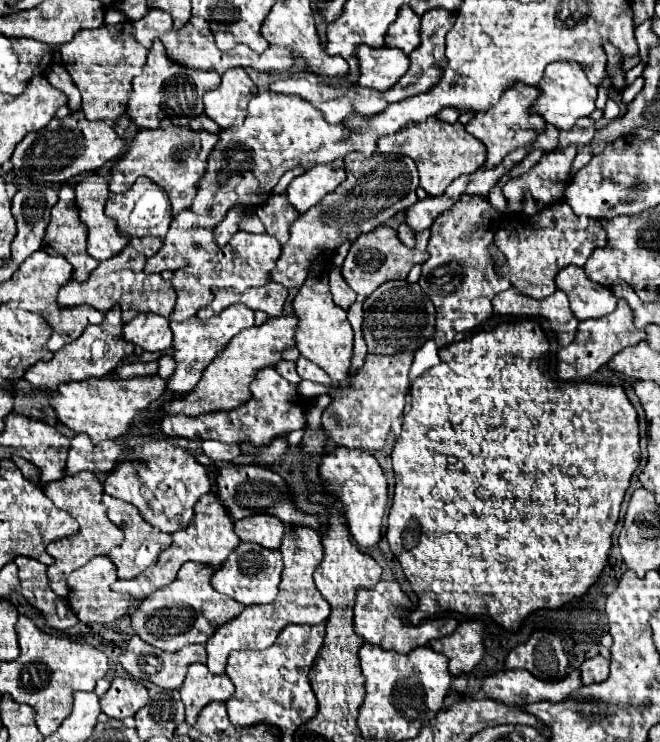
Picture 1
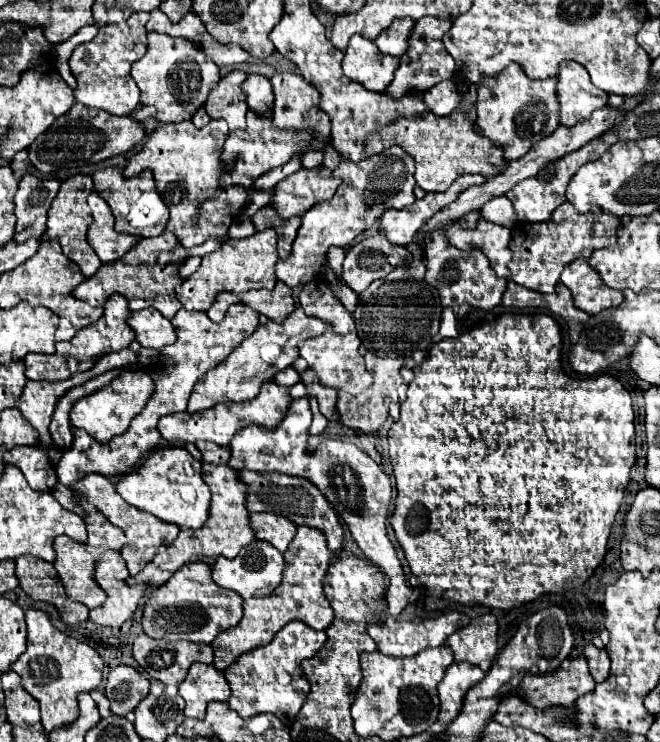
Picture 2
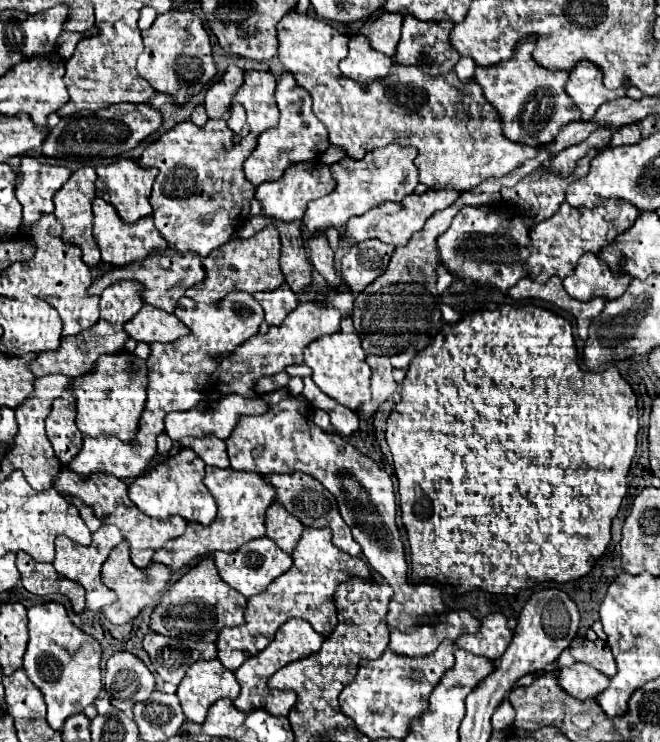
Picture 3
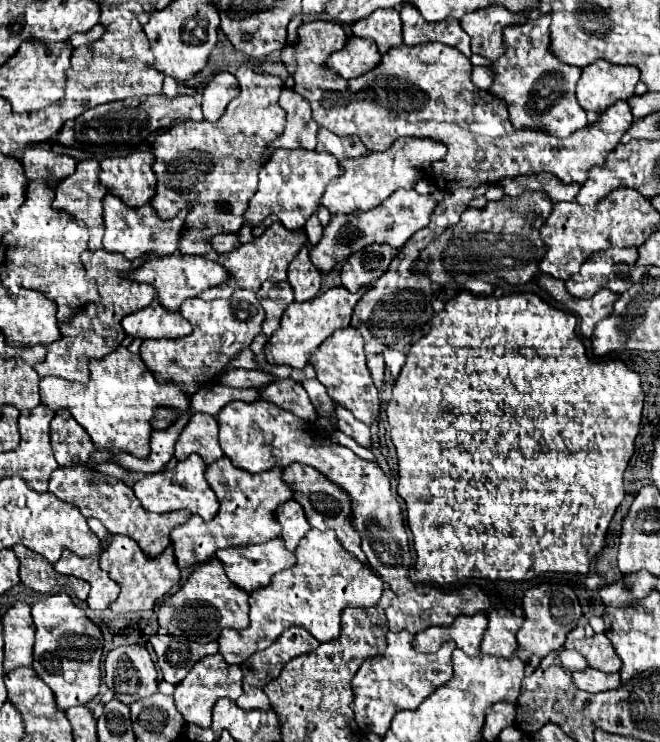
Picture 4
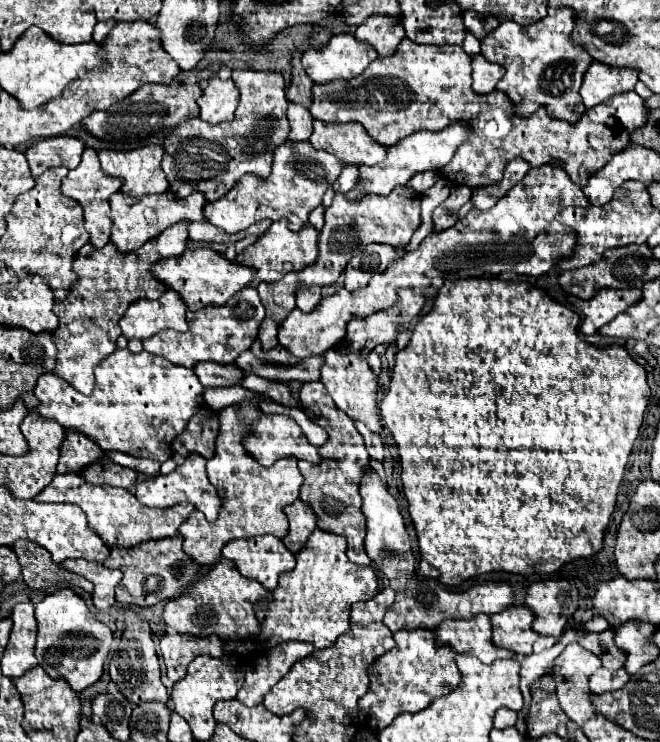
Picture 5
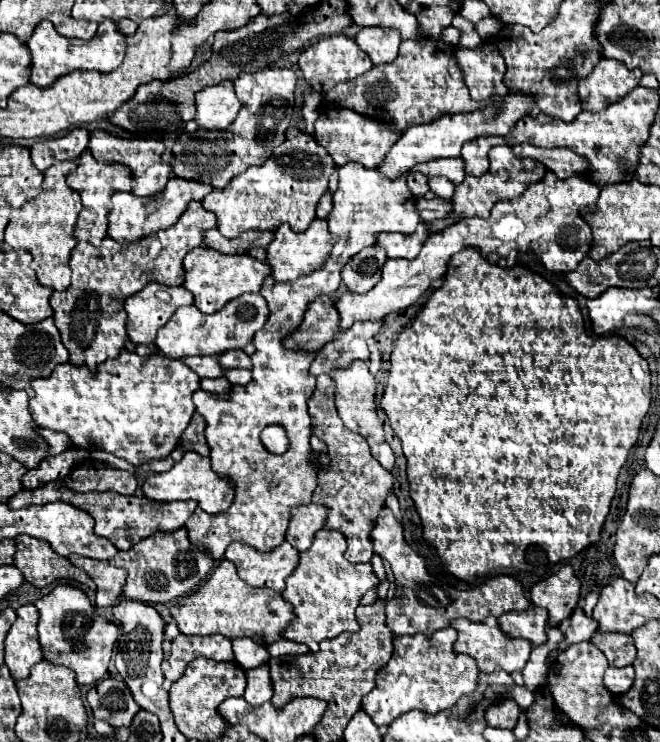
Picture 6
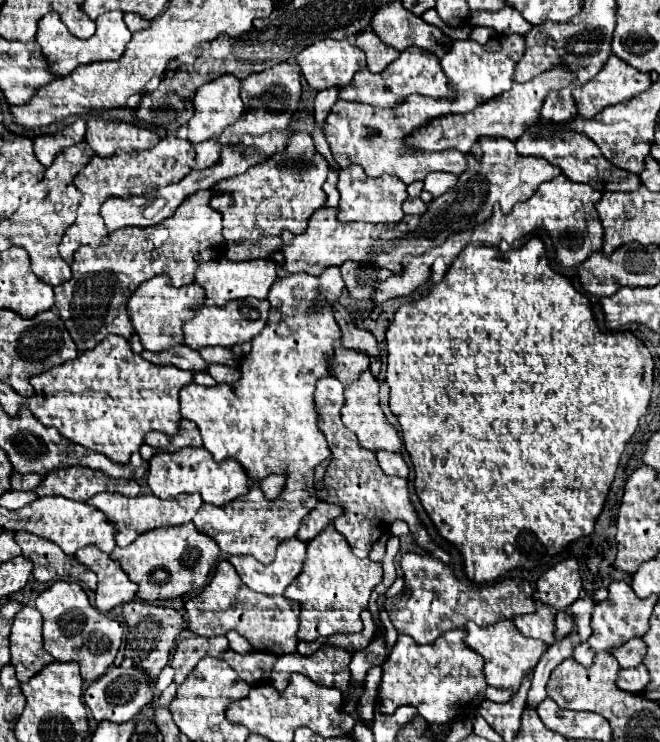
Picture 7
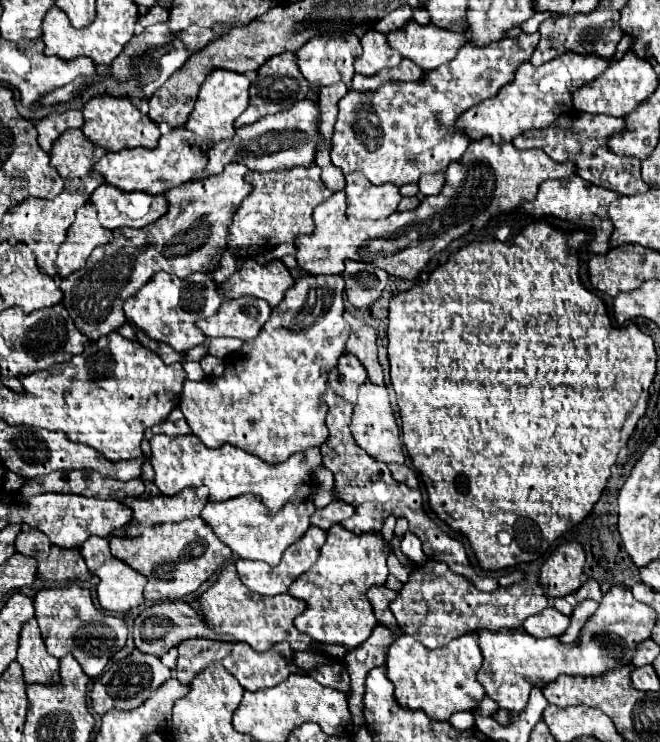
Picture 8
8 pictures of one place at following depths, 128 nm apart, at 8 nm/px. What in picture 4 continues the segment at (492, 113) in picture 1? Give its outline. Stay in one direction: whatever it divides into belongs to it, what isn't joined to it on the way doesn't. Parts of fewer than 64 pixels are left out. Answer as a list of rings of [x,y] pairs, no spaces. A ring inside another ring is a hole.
[[[546,14],[524,26],[504,30],[506,52],[490,66],[496,72],[496,80],[488,92],[500,100],[506,100],[510,120],[516,128],[544,128],[544,132],[552,132],[552,136],[566,138],[588,124],[586,112],[574,96],[582,70],[560,62],[548,52],[548,26],[550,16]]]

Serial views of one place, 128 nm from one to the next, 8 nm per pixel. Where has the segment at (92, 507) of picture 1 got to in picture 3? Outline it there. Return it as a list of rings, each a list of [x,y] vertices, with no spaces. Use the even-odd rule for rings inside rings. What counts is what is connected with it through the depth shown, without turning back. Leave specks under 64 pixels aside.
[[[100,526],[100,530],[96,530],[92,534],[92,544],[90,546],[80,546],[76,542],[72,542],[66,536],[58,536],[56,538],[56,560],[54,560],[54,568],[58,570],[60,576],[74,580],[78,584],[84,586],[86,590],[86,608],[98,612],[102,606],[106,604],[114,604],[116,602],[116,594],[112,590],[108,590],[104,586],[104,582],[100,580],[100,568],[106,562],[110,550],[115,548],[124,540],[124,536],[120,534],[120,528],[116,526]]]

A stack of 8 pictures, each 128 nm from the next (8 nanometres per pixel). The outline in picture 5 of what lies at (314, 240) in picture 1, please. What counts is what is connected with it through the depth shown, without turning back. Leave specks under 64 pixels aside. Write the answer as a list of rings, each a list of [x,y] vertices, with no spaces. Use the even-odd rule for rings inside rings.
[[[456,122],[440,132],[420,130],[420,132],[414,132],[412,136],[406,136],[404,140],[400,140],[400,144],[388,148],[388,156],[384,162],[380,162],[376,166],[364,166],[364,164],[358,166],[360,168],[360,184],[356,184],[356,188],[352,188],[352,192],[346,192],[346,196],[350,200],[360,200],[360,196],[368,196],[368,194],[386,196],[396,186],[406,186],[408,180],[418,172],[426,172],[426,170],[436,172],[438,168],[446,166],[448,160],[452,160],[456,148],[470,136],[468,130],[470,128],[464,128],[464,124]]]

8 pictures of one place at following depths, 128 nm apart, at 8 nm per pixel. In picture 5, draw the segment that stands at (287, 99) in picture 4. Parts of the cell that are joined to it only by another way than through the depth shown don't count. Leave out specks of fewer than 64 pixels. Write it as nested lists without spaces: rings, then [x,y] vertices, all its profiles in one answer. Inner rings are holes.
[[[288,102],[288,120],[290,120],[290,134],[288,134],[288,142],[302,142],[308,140],[312,134],[312,116],[308,112],[308,108]]]

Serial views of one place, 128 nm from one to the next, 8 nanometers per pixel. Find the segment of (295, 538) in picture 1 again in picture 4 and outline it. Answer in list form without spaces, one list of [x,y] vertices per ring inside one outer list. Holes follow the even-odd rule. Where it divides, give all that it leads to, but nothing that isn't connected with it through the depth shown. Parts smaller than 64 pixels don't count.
[[[310,528],[310,532],[300,540],[298,548],[296,548],[296,564],[284,572],[278,572],[276,576],[272,576],[272,584],[268,584],[268,588],[258,588],[258,592],[250,594],[250,626],[244,630],[224,630],[218,638],[220,644],[220,654],[224,656],[224,660],[228,664],[242,664],[246,662],[254,652],[268,648],[280,634],[282,630],[290,628],[290,626],[302,626],[306,628],[318,642],[330,642],[336,640],[340,636],[340,614],[344,608],[348,606],[372,606],[378,604],[384,584],[382,580],[376,576],[376,572],[372,572],[372,568],[368,564],[362,564],[360,560],[356,560],[356,556],[352,556],[340,546],[340,542],[336,540],[334,532],[320,532],[316,528]]]

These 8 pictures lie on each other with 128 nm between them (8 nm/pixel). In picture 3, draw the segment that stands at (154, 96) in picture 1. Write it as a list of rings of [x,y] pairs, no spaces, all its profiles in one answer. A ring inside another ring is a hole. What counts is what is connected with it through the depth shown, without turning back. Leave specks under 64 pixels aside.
[[[172,10],[160,14],[150,30],[142,32],[144,52],[138,58],[138,74],[152,84],[156,92],[172,98],[174,106],[184,106],[196,96],[214,76],[216,64],[212,58],[212,46],[202,20],[190,10]]]

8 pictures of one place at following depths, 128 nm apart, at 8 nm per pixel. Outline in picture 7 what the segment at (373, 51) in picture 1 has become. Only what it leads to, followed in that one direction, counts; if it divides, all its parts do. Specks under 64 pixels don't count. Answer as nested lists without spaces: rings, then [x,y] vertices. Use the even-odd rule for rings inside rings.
[[[348,38],[318,40],[300,52],[296,62],[314,90],[346,86],[360,68],[366,68],[364,52]]]

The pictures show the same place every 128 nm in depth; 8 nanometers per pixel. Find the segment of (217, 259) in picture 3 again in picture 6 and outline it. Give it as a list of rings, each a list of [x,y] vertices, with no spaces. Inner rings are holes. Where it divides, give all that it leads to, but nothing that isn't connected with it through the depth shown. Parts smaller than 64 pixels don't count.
[[[316,218],[308,226],[308,230],[300,232],[300,234],[292,232],[292,228],[288,228],[288,224],[282,224],[280,228],[276,228],[274,240],[266,248],[266,262],[272,268],[272,278],[276,282],[286,282],[286,280],[296,280],[298,276],[318,270],[324,264],[324,260],[328,258],[332,244],[334,244],[334,236],[328,232],[326,220]]]

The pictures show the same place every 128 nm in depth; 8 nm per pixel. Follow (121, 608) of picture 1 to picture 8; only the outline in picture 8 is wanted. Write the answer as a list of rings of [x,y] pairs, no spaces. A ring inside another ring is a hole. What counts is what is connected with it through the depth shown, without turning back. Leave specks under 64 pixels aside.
[[[202,518],[182,520],[176,524],[158,524],[144,530],[136,538],[112,536],[110,552],[132,570],[148,578],[144,588],[146,600],[180,600],[196,592],[232,556],[232,550],[216,538],[212,528],[204,524]]]

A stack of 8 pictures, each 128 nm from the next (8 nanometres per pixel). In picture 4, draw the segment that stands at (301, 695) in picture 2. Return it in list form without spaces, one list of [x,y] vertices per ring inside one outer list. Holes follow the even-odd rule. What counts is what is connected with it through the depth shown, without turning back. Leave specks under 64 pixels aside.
[[[292,626],[292,628],[284,630],[284,632],[272,642],[272,646],[268,646],[266,650],[260,650],[260,652],[256,652],[256,654],[252,654],[252,656],[240,666],[240,668],[242,668],[242,674],[244,674],[244,678],[242,678],[244,694],[236,700],[236,704],[238,704],[242,710],[254,710],[254,708],[258,708],[258,710],[270,710],[270,700],[268,700],[268,696],[264,694],[264,686],[266,686],[272,678],[276,678],[276,676],[282,672],[282,668],[284,668],[286,662],[290,662],[290,660],[296,658],[296,656],[308,654],[308,652],[316,650],[318,646],[320,646],[320,642],[318,642],[308,630],[304,630],[304,628]]]

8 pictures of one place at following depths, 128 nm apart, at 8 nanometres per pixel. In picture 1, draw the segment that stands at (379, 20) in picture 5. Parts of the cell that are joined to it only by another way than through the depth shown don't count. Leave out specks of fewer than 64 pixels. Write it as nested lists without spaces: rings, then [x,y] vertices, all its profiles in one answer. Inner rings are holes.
[[[400,8],[398,18],[390,24],[386,32],[386,46],[398,48],[406,54],[420,46],[420,16],[416,16],[412,8]]]

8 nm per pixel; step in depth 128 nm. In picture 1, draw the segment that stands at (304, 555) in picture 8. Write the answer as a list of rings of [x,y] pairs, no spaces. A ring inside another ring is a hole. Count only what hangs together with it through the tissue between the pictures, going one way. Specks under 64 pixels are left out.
[[[242,542],[232,556],[214,572],[212,576],[212,588],[220,594],[230,596],[232,600],[238,600],[244,606],[252,604],[270,604],[278,594],[282,574],[282,556],[278,550],[268,550],[252,542]]]

